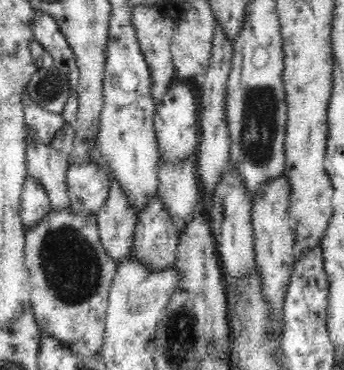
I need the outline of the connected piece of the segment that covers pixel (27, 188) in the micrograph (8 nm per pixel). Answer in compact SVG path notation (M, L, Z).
M26 174L25 180L21 199L21 216L24 229L29 230L45 218L52 209L52 204L47 197L47 192L34 177Z

